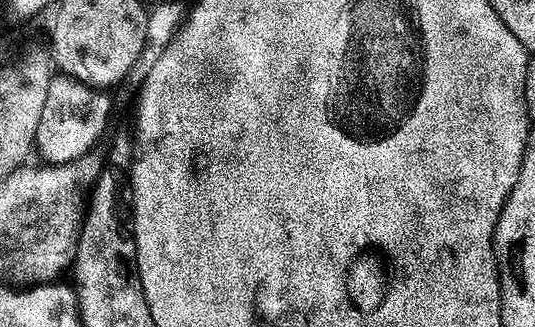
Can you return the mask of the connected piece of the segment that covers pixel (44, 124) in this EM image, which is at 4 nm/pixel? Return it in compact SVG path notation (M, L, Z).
M62 72L49 80L49 93L45 95L45 109L37 124L35 150L47 164L65 164L85 156L96 149L99 137L107 130L107 121L111 118L113 98L102 89L87 86Z

